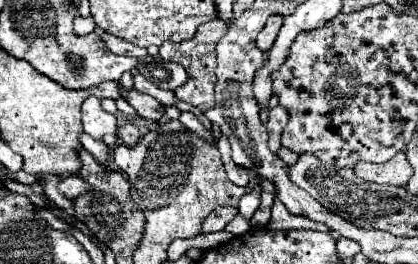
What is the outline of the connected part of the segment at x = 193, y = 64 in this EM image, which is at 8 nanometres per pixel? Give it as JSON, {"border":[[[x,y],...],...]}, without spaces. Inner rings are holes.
{"border":[[[213,19],[209,23],[203,23],[199,29],[197,29],[197,35],[189,41],[181,41],[181,43],[163,43],[161,49],[159,49],[159,55],[165,59],[165,61],[173,61],[173,63],[179,63],[189,79],[183,87],[179,87],[179,99],[193,105],[193,107],[199,107],[203,113],[209,111],[213,105],[215,105],[215,69],[217,69],[217,63],[215,63],[215,45],[221,41],[221,37],[225,35],[227,31],[227,23],[223,19]]]}

